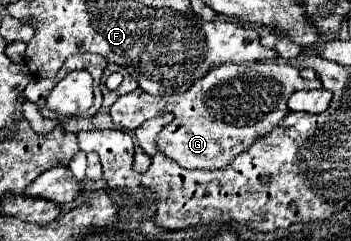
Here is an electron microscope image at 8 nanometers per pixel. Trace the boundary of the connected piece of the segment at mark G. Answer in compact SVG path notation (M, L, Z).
M285 61L223 65L211 69L185 93L155 97L137 87L133 93L117 99L111 107L111 117L117 125L133 131L147 119L165 111L173 113L175 119L157 135L157 149L185 169L213 171L229 167L229 163L251 147L255 139L269 135L287 115L287 97L293 91L317 87L321 87L321 81L301 81L299 69Z

